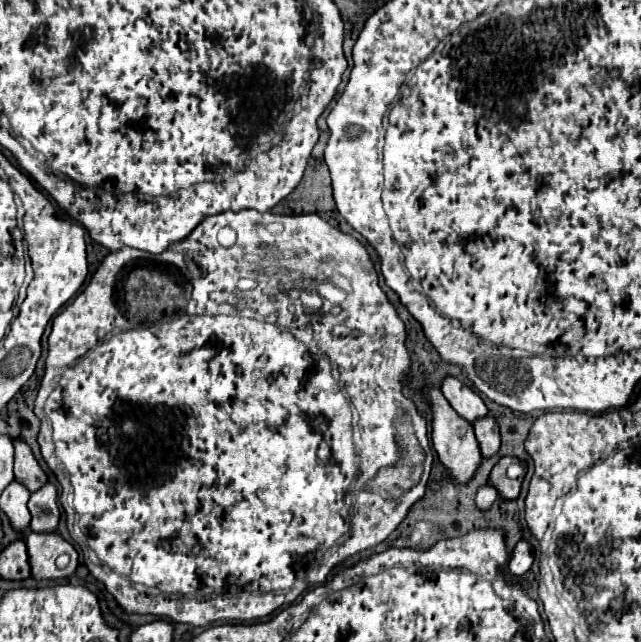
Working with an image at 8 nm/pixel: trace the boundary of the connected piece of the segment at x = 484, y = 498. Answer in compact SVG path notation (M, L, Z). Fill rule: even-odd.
M486 483L484 487L480 487L480 491L478 491L478 495L476 495L476 505L478 505L480 509L488 509L488 507L494 503L496 497L498 497L496 487L492 487L490 483Z

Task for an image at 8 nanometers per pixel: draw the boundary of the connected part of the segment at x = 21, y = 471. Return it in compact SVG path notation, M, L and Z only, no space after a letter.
M16 437L14 447L16 447L16 459L14 459L14 475L16 475L16 479L22 485L26 485L30 491L40 489L48 481L48 477L46 477L44 469L40 467L40 463L36 461L30 445L24 439Z

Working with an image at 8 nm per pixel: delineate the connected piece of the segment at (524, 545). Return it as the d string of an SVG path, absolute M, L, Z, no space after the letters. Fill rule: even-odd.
M520 539L518 545L512 551L512 561L510 561L510 571L512 575L524 575L534 563L534 553L532 553L532 545L526 539Z

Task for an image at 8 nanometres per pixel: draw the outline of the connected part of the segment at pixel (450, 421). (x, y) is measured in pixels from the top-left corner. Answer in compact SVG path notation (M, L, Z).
M430 385L426 389L426 401L432 409L432 443L440 461L450 471L452 479L456 479L458 483L468 483L468 479L472 479L472 475L476 473L476 467L482 461L480 447L474 437L474 427L466 419L460 419L460 415L456 415L456 411L450 407L450 403L446 401L438 385Z

